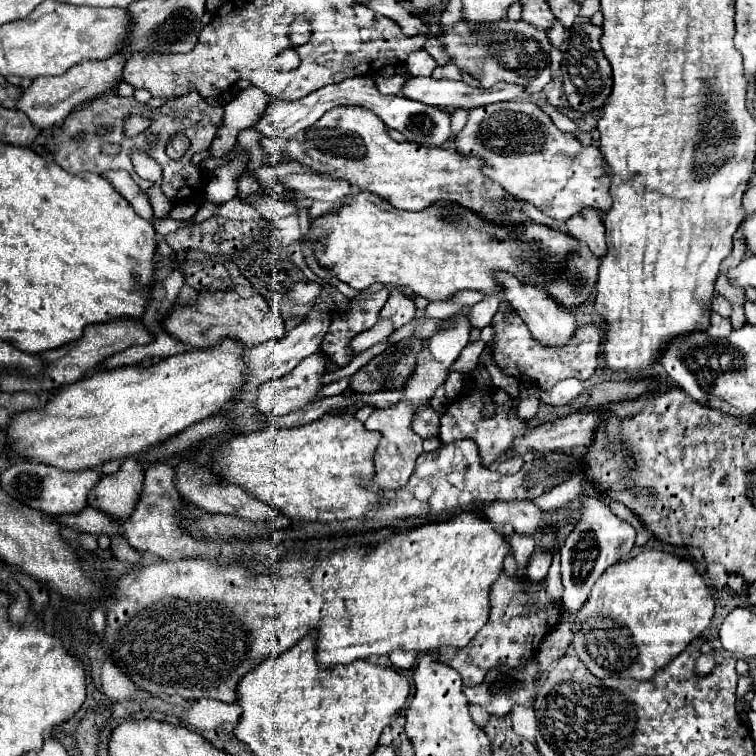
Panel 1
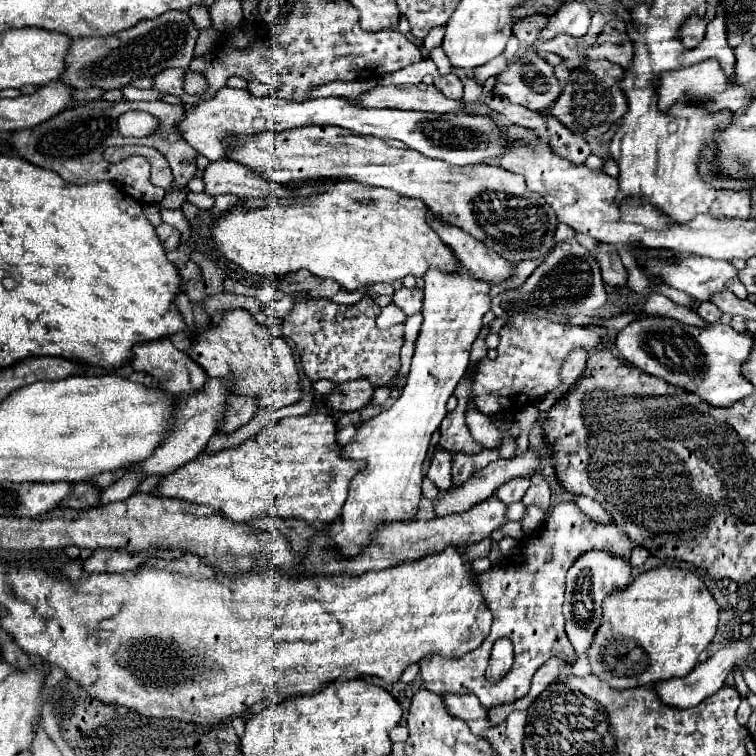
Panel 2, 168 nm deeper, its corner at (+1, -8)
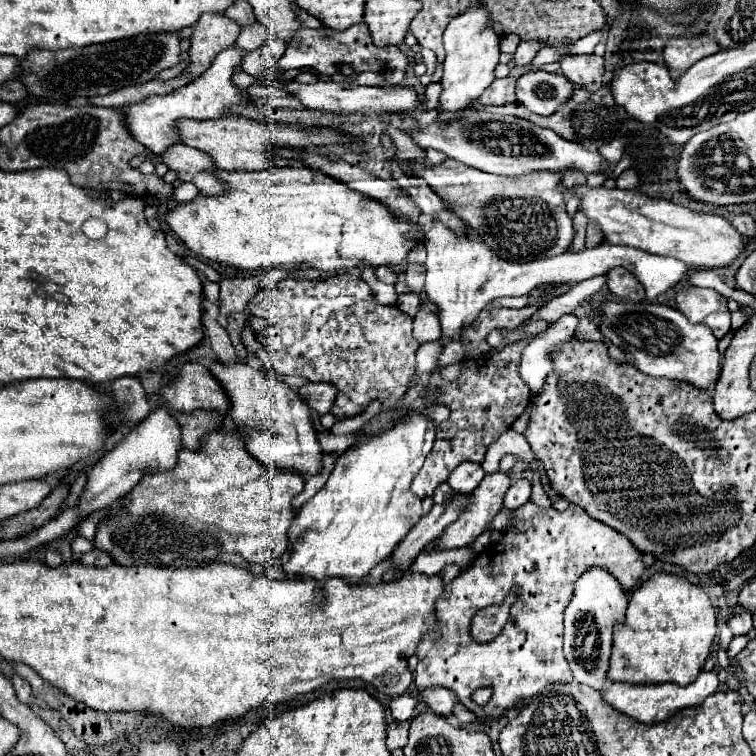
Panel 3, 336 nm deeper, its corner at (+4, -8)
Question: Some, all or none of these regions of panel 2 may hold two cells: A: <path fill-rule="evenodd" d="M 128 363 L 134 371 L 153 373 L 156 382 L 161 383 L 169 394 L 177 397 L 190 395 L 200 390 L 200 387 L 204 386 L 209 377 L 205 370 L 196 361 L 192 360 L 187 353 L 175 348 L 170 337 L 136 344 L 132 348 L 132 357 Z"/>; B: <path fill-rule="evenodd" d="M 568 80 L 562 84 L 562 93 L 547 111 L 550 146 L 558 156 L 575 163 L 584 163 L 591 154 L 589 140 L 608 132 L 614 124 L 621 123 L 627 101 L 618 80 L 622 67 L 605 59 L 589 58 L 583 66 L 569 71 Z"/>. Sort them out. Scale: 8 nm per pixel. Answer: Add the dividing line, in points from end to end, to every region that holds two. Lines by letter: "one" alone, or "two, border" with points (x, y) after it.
A: one
B: two, border (547, 114), (551, 114), (573, 132), (584, 136), (588, 140)

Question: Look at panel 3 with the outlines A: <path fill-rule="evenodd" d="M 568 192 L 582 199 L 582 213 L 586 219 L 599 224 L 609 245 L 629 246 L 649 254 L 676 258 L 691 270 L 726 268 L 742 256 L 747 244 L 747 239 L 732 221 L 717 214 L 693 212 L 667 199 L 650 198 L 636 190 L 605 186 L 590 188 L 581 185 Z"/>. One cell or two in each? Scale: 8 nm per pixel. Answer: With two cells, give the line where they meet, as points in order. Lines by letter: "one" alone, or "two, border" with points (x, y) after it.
A: one

